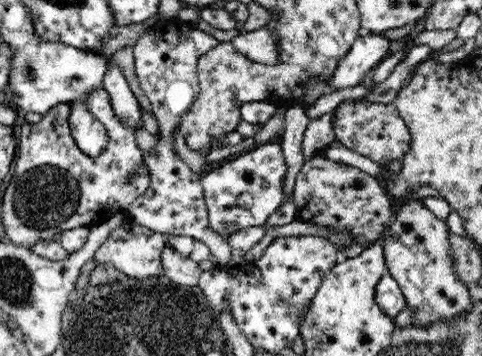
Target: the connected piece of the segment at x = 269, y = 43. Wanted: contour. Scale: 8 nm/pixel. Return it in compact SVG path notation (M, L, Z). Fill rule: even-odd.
M271 29L244 31L236 35L232 44L240 55L256 63L273 65L280 60L278 36Z

